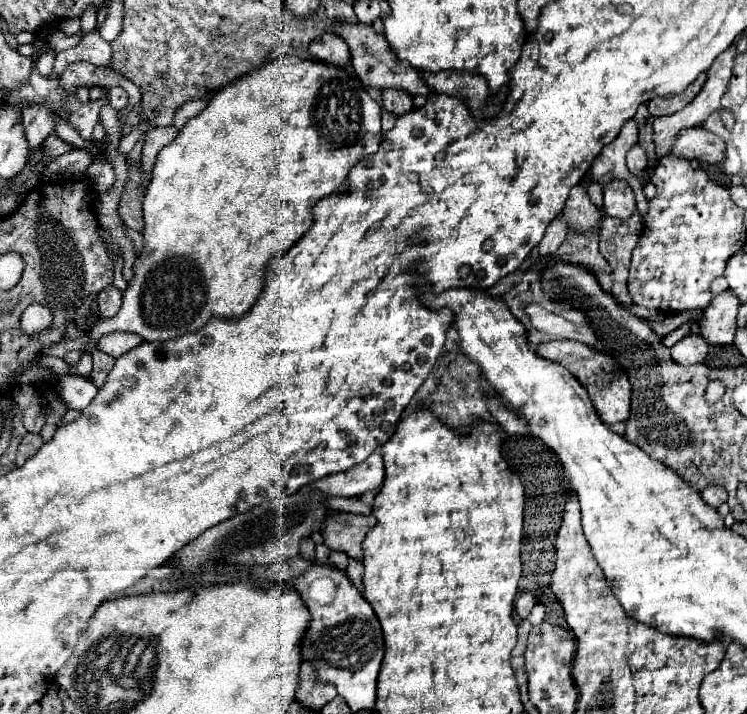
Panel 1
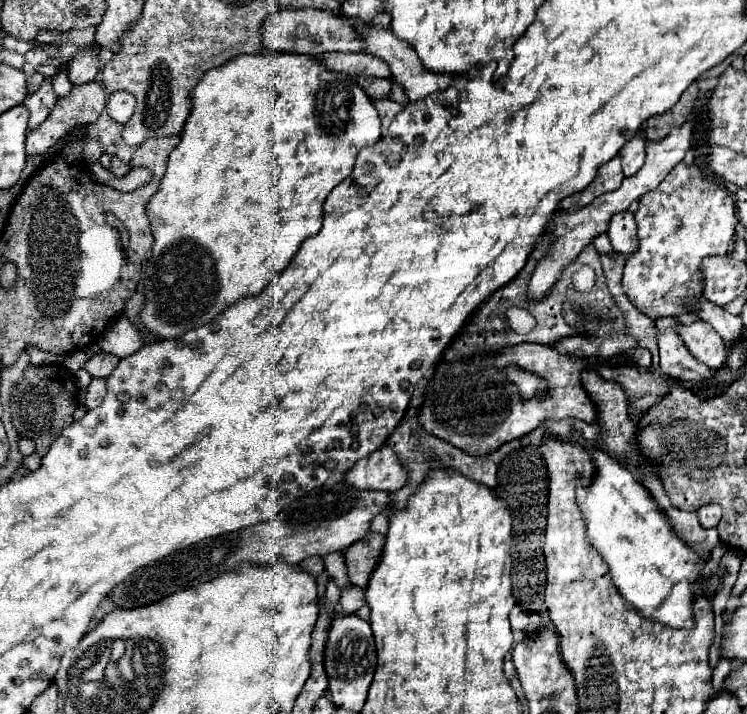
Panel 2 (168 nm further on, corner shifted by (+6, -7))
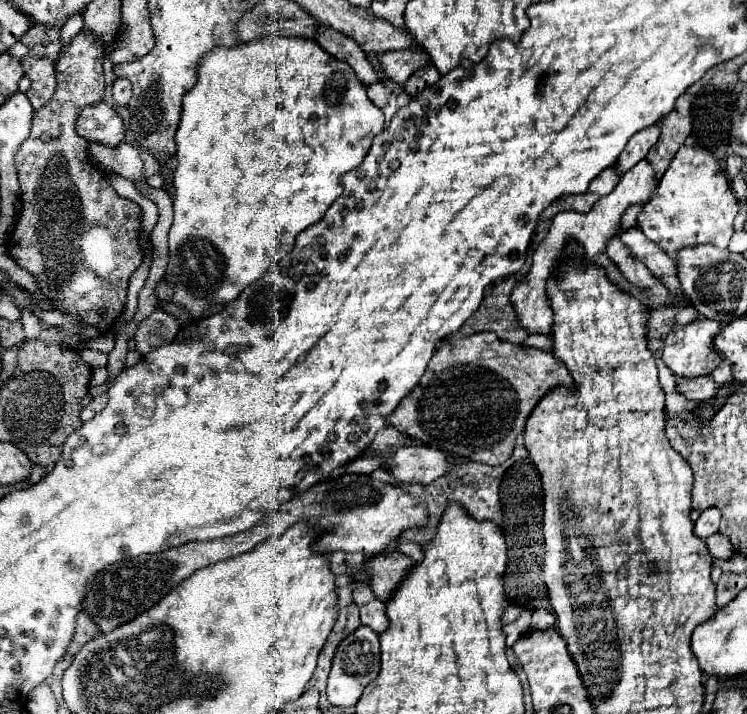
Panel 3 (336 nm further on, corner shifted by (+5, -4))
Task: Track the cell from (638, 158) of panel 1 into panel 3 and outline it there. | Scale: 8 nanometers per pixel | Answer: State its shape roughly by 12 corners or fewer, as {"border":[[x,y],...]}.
{"border":[[660,125],[638,131],[618,157],[618,169],[630,171],[646,159],[660,137]]}

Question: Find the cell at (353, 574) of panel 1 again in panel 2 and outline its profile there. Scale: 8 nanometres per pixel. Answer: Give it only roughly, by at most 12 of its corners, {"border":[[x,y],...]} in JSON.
{"border":[[359,586],[341,592],[339,612],[355,614],[365,604]]}

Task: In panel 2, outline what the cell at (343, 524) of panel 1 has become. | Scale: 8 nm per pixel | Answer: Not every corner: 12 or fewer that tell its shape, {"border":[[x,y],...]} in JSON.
{"border":[[371,534],[343,552],[351,584],[365,590],[385,538]]}

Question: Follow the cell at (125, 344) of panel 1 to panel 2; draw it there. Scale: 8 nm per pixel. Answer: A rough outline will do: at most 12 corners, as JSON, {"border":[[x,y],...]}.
{"border":[[97,354],[85,370],[91,378],[107,378],[119,364],[113,354]]}

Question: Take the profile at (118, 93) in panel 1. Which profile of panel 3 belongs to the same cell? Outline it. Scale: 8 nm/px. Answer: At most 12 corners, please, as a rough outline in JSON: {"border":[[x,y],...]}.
{"border":[[116,79],[112,97],[126,107],[132,97],[130,81]]}

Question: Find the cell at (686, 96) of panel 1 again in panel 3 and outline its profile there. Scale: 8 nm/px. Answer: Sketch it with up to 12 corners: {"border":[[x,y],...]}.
{"border":[[684,93],[660,121],[660,139],[646,157],[658,179],[692,131]]}

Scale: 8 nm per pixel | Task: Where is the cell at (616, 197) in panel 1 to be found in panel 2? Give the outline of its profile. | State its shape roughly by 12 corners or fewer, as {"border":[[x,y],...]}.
{"border":[[631,212],[615,214],[607,236],[613,250],[629,258],[637,250]]}

